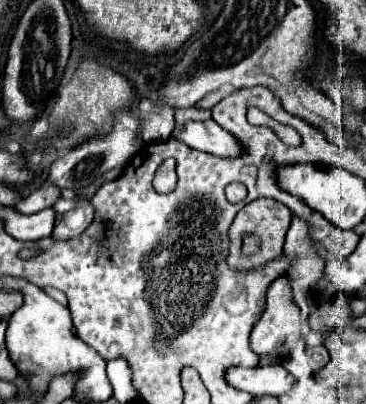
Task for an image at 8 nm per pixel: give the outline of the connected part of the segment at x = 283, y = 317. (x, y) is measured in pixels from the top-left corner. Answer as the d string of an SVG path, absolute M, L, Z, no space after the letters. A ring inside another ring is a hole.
M281 276L271 282L265 312L251 330L251 350L257 354L275 354L283 358L285 338L289 334L299 334L299 330L299 308L291 302L289 278Z

